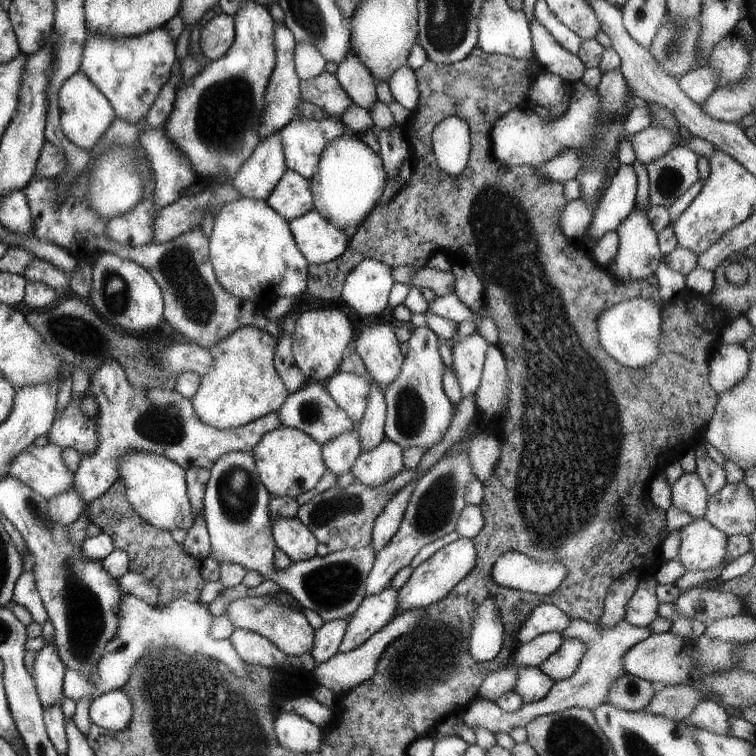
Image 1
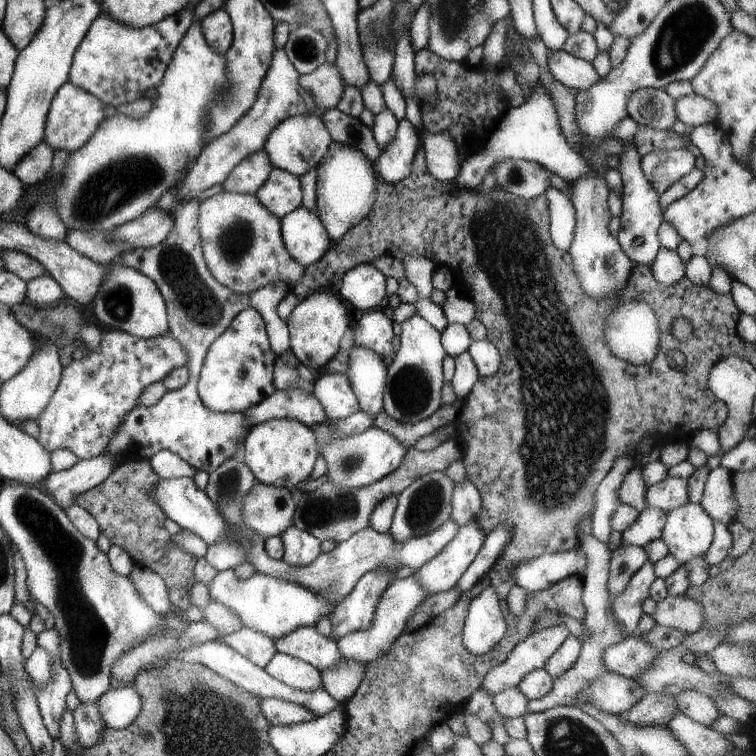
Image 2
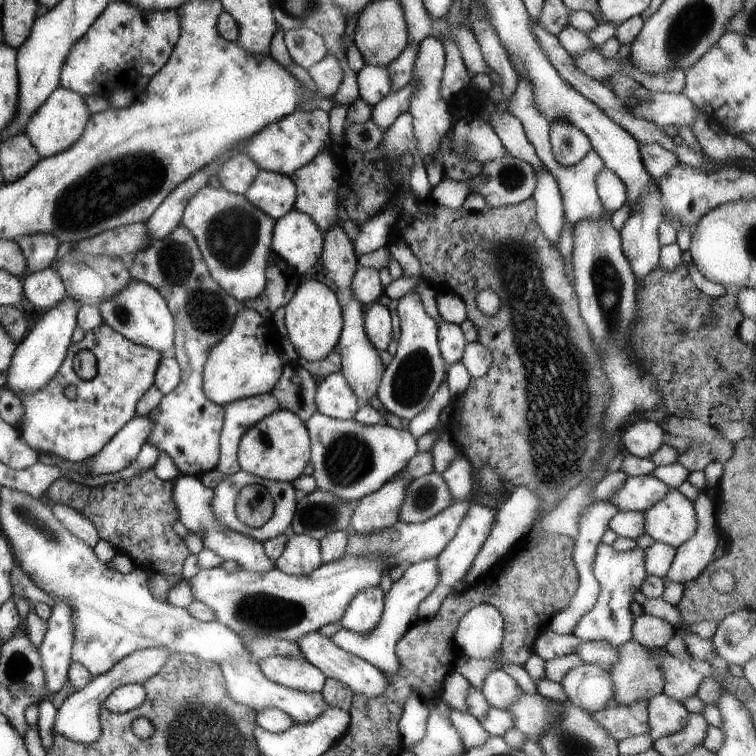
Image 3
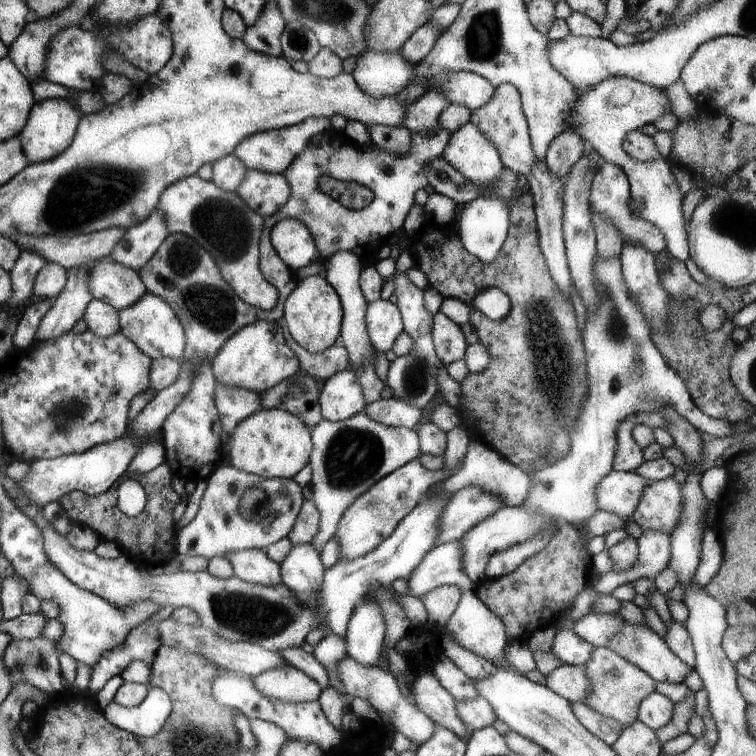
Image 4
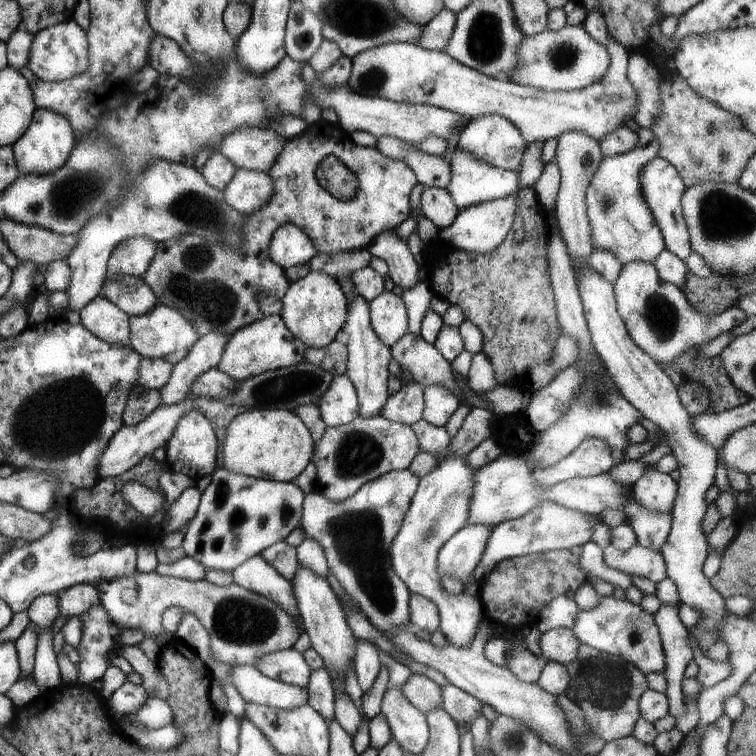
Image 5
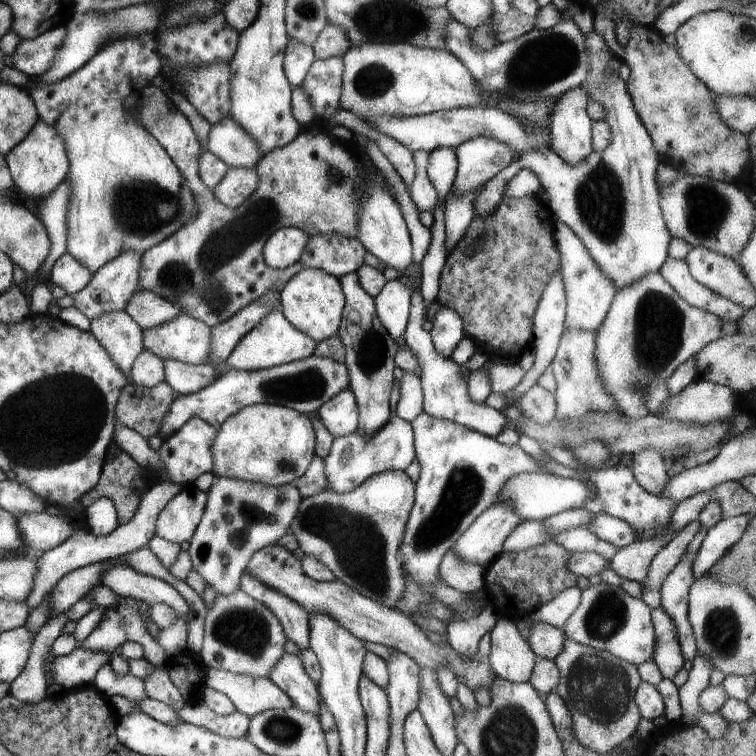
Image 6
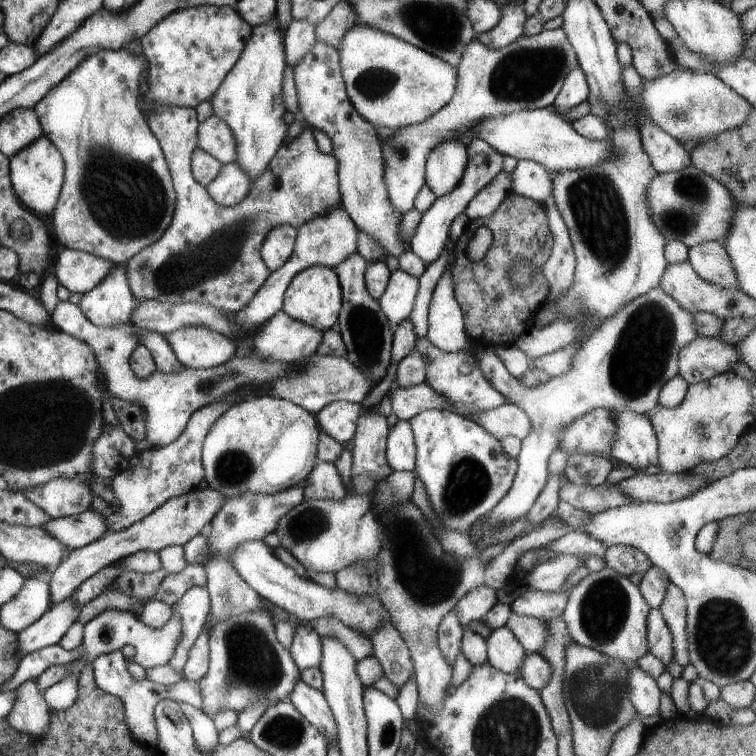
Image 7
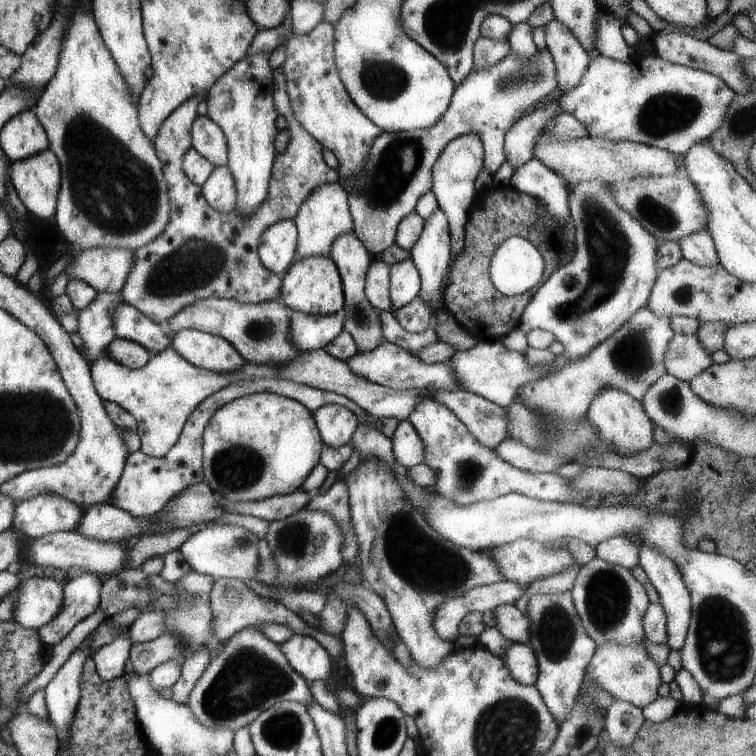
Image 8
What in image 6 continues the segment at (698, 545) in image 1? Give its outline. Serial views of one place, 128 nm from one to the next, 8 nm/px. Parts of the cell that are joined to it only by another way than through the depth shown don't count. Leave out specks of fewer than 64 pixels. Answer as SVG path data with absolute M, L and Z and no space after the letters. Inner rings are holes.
M643 448L643 450L632 452L631 458L633 461L629 465L635 482L645 492L659 497L665 482L669 480L661 454L657 450Z

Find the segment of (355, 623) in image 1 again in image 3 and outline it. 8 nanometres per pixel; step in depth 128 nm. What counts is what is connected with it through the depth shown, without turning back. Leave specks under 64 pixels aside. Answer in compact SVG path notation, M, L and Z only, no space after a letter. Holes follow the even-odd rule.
M436 558L410 564L405 572L395 582L392 582L383 596L383 608L377 626L369 634L358 634L355 631L340 628L333 636L330 636L333 644L337 644L345 652L372 664L382 673L393 672L395 674L399 670L399 662L397 662L394 651L395 643L407 628L417 621L417 607L421 600L436 587L437 580L439 580L439 570L437 570Z

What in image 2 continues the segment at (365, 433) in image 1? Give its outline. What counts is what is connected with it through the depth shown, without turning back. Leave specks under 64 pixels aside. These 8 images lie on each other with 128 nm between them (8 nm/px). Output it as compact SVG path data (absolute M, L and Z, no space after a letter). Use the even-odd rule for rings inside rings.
M353 346L344 374L357 398L358 408L375 418L382 411L383 389L387 367L375 352Z

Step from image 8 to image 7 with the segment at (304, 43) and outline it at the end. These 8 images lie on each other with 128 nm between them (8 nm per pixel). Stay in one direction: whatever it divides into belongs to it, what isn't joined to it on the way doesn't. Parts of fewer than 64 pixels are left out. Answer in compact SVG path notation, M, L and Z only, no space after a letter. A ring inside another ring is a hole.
M315 41L315 44L309 49L309 52L293 66L292 73L297 92L298 108L304 120L315 132L320 131L329 136L329 152L337 160L338 188L343 210L353 220L353 224L355 224L359 232L365 232L367 236L371 236L371 240L375 240L375 244L379 244L379 248L383 248L385 256L399 258L401 252L409 250L409 244L407 244L407 240L403 240L403 236L399 236L399 220L401 220L401 214L391 208L389 198L387 198L387 188L383 184L384 160L383 156L381 156L379 138L375 138L377 136L375 128L371 126L368 120L361 118L357 114L357 111L349 102L349 98L347 98L346 88L343 77L341 76L338 50L329 48L323 42Z

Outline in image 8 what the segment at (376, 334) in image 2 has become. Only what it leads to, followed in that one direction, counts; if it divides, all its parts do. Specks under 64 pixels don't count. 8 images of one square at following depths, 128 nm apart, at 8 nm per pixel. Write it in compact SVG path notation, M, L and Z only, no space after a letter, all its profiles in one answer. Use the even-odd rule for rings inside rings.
M410 258L389 265L389 268L389 302L392 312L418 296L420 278Z

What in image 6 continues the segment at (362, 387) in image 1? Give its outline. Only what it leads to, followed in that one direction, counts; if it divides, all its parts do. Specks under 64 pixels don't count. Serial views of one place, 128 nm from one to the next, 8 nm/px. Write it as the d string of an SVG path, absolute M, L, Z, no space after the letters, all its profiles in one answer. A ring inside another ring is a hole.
M343 388L326 400L314 416L321 420L321 424L331 433L331 436L345 436L356 430L358 421L357 403L349 388Z

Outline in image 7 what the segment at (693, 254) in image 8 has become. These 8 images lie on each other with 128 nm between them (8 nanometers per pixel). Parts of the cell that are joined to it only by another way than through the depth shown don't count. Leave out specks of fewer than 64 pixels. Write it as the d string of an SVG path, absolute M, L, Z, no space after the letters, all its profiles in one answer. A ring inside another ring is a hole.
M703 242L688 247L687 260L701 280L707 280L719 288L737 288L737 276L731 266L731 258L720 242Z

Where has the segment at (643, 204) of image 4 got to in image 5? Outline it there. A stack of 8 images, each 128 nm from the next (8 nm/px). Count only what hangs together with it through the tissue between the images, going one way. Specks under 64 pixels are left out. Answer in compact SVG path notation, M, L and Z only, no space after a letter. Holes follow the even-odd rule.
M611 37L607 39L606 50L610 63L605 74L579 90L544 91L489 78L459 64L441 51L423 50L413 46L413 43L398 42L383 43L350 57L351 72L346 84L351 92L357 92L359 96L407 104L427 104L468 119L499 114L519 128L524 146L535 140L555 138L563 132L573 131L583 132L599 142L613 128L625 127L637 111L637 95L625 74L628 51ZM655 156L641 168L639 186L641 186L641 196L643 196L645 204L647 204L647 208L651 210L651 216L655 218L659 230L661 230L665 249L669 250L677 258L685 260L691 252L691 246L686 226L683 222L683 216L681 216L680 200L681 194L685 190L682 178L677 174L674 166L671 166L667 160Z

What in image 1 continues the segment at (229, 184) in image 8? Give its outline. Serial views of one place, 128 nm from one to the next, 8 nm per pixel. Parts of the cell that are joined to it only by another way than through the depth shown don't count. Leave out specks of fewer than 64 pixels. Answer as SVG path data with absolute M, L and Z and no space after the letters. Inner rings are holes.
M286 168L265 202L279 216L291 222L313 209L310 180Z

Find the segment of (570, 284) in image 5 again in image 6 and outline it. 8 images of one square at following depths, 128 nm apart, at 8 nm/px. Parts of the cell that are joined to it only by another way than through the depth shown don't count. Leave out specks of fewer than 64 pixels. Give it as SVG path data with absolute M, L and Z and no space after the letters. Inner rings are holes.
M567 330L562 332L557 354L553 356L549 370L552 371L556 382L554 390L555 418L561 420L565 416L569 418L581 418L589 410L601 410L601 412L613 412L621 414L613 402L613 398L603 390L601 378L597 374L595 364L595 334L593 330Z

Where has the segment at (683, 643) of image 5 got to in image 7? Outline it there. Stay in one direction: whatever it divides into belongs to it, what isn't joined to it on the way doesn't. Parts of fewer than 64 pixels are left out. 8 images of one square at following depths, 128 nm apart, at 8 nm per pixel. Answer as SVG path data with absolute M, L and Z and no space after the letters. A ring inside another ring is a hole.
M650 608L645 622L646 640L649 652L659 658L663 666L669 666L673 659L673 646L671 646L671 634L665 624L665 620L658 608Z

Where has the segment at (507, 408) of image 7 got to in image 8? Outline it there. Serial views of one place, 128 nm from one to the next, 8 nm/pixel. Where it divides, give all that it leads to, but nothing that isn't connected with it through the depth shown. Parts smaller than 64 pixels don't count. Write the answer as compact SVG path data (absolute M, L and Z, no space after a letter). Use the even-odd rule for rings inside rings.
M167 346L159 354L151 355L145 366L136 369L127 368L115 360L111 360L107 350L103 350L90 364L90 377L95 392L102 401L113 402L133 416L138 427L136 433L140 440L140 451L151 458L159 458L163 454L167 454L167 450L178 439L187 416L193 412L201 400L205 400L207 396L225 388L231 382L255 380L255 378L279 378L279 380L289 380L295 384L331 391L353 400L371 417L377 419L391 417L397 421L405 420L407 415L411 414L417 400L423 398L425 392L429 392L431 398L435 398L439 404L447 406L465 424L467 430L475 436L475 440L479 440L479 444L483 444L487 448L495 448L507 437L505 408L485 400L482 396L467 391L441 390L441 388L435 390L435 388L428 387L391 390L367 382L365 378L351 372L347 368L347 364L343 364L343 361L325 354L321 349L300 352L299 356L295 356L293 360L289 360L281 366L271 366L271 364L263 366L263 364L243 362L243 366L231 374L215 374L215 372L191 366L170 346ZM419 394L423 394L423 396L419 396Z

